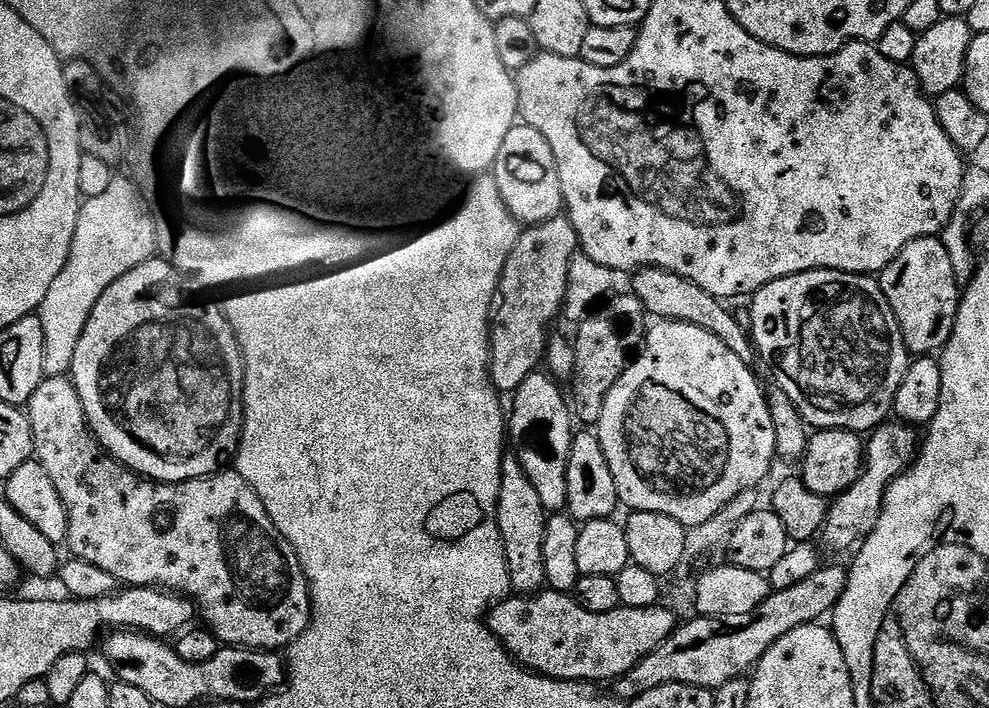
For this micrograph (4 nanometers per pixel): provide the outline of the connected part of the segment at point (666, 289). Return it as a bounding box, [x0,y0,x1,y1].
[631,268,758,366]

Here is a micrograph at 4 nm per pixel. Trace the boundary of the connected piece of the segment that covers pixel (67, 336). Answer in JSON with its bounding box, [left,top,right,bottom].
[38,175,157,376]

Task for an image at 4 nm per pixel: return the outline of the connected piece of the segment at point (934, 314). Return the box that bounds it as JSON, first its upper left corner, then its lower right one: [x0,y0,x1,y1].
[878,236,962,357]

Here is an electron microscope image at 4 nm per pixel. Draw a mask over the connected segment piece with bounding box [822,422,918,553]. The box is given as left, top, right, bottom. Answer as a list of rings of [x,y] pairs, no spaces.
[[[885,422],[867,437],[863,472],[854,486],[850,486],[831,501],[822,533],[825,549],[828,547],[832,552],[851,553],[872,533],[884,508],[886,490],[908,471],[918,455],[918,436],[916,440],[912,432],[915,431],[903,422]]]

